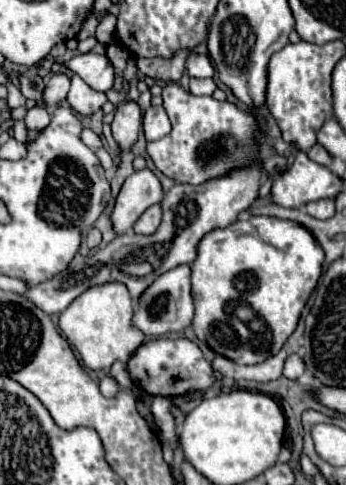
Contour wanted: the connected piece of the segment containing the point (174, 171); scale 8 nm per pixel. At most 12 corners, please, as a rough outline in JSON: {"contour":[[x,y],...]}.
{"contour":[[162,92],[172,130],[148,154],[168,178],[202,184],[260,160],[284,168],[232,102]]}

